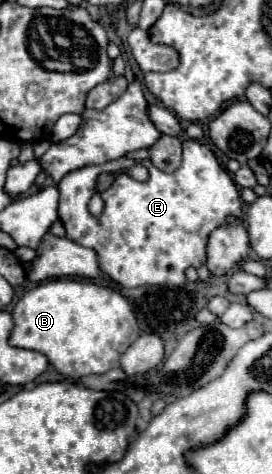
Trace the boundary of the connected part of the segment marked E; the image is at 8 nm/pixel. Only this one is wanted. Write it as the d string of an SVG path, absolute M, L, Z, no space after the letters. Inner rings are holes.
M197 140L183 142L181 166L175 172L163 172L149 160L141 164L149 170L149 180L137 182L127 176L127 168L139 164L129 158L111 160L107 164L79 168L69 172L59 184L59 218L67 230L67 238L93 248L99 254L101 270L117 284L135 288L141 284L181 286L185 268L205 264L207 236L225 222L227 216L241 216L241 196L231 176L219 166L215 154ZM101 172L119 172L115 184L101 194L105 208L101 216L93 216L87 208L95 194L95 182Z

